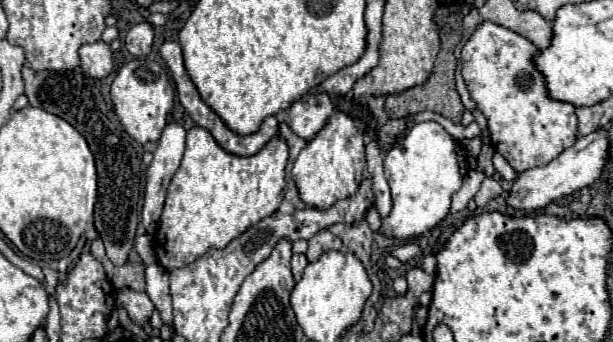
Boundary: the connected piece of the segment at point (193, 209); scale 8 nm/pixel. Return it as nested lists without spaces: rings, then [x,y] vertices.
[[[192,127],[186,137],[182,163],[170,181],[160,225],[154,235],[158,263],[166,271],[194,263],[208,249],[224,249],[246,229],[270,217],[284,199],[286,161],[288,145],[280,137],[270,139],[252,157],[238,157],[224,151],[206,129]]]

